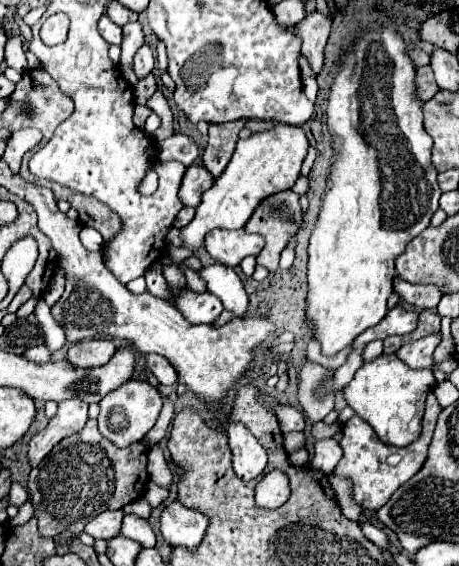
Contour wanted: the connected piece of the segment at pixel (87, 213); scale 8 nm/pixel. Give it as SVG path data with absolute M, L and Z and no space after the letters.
M26 154L24 160L22 160L22 168L20 168L20 176L38 184L38 186L46 186L54 192L56 200L68 200L72 204L72 208L78 210L80 214L80 224L84 226L90 226L90 228L96 228L102 236L104 236L104 242L110 242L114 238L114 234L118 234L118 230L122 230L122 220L118 218L118 214L114 214L110 208L106 208L106 204L98 202L96 198L90 198L90 196L84 196L84 194L78 194L70 188L64 188L64 186L58 186L56 182L52 180L42 180L42 178L36 178L30 170L28 170L28 160L30 160L32 154Z

